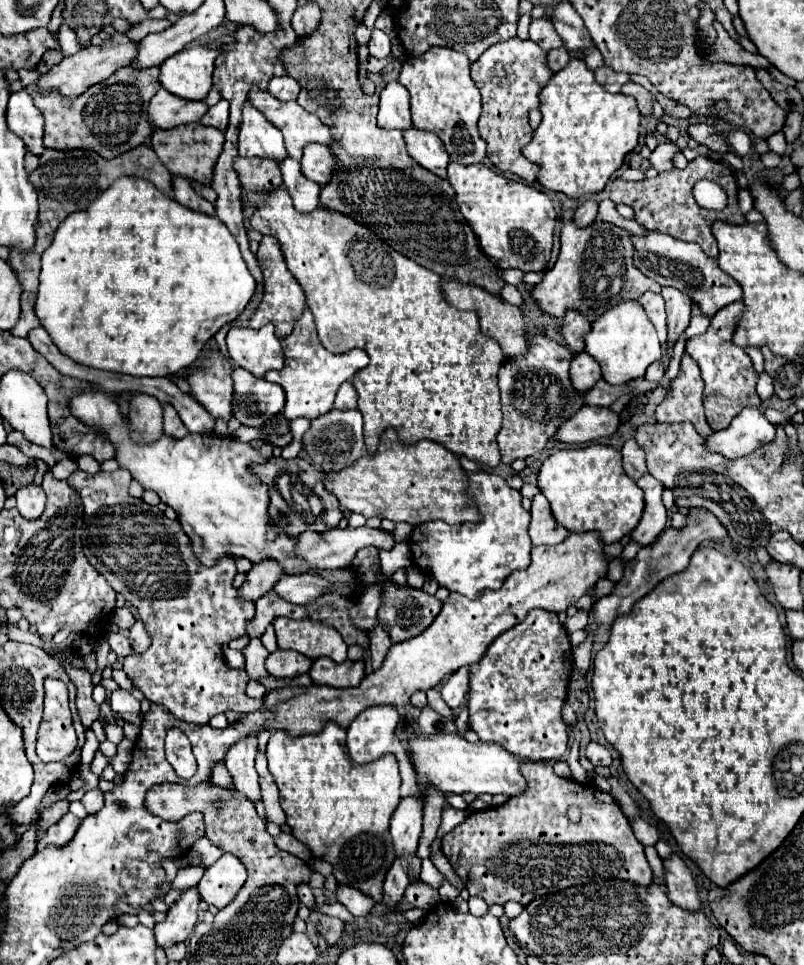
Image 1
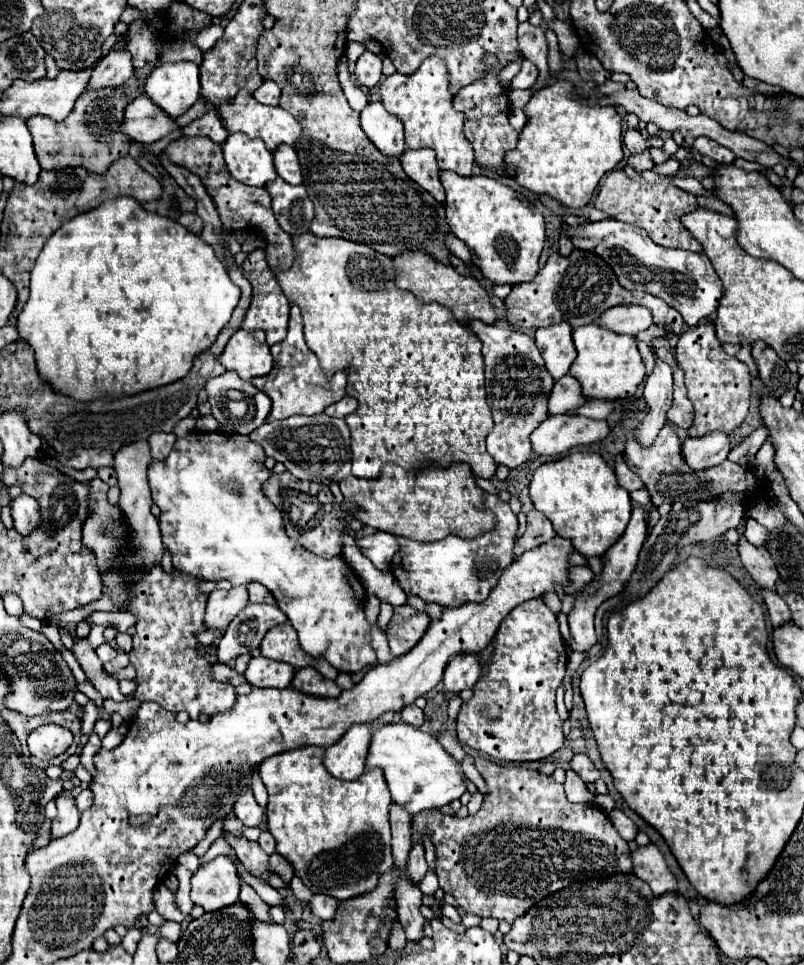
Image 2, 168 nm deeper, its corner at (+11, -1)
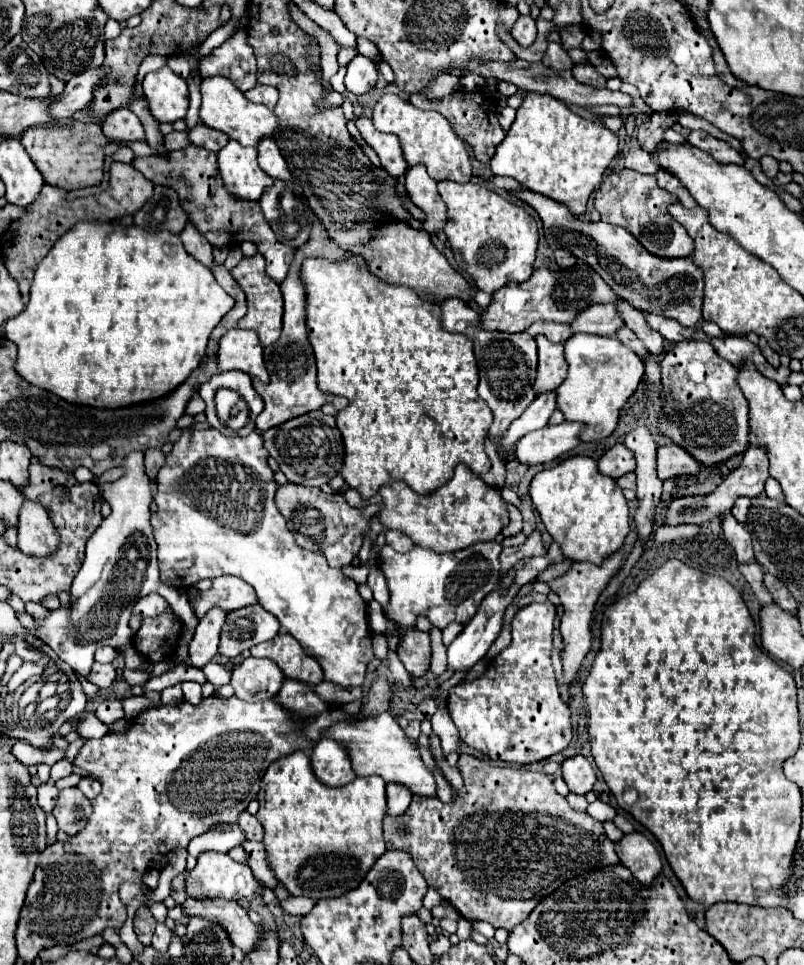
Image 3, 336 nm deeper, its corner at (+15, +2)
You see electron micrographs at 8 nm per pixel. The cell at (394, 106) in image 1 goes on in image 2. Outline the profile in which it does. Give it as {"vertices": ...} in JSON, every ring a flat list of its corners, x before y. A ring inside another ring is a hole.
{"vertices":[[381,101,369,103,361,111,361,127,365,135,381,149,381,153,399,157,405,151,403,123,389,113]]}

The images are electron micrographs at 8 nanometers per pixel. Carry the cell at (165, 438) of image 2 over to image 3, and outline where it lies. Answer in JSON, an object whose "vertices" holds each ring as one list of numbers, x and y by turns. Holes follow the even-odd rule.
{"vertices":[[147,450,145,452,145,472,147,472,147,478,151,482,155,482,157,472,163,466,163,460,165,460,163,452,157,452,157,450]]}

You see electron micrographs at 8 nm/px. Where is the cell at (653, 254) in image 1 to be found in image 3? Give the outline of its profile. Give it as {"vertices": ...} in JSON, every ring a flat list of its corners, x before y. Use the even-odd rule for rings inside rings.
{"vertices":[[517,188,509,192,535,208,539,218,543,220,545,240,553,250,565,248,573,256,589,264,619,298,627,300,641,312,677,320,681,326,693,328,699,324,703,304,703,270,693,264,693,258,657,258,637,246,637,240,625,228,573,218,573,214,563,204,527,188]]}

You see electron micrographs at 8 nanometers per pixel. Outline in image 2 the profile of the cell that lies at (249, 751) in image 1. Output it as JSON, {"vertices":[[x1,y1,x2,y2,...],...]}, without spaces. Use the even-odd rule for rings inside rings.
{"vertices":[[245,785,245,787,239,791,233,811,235,811,237,819,243,821,243,825,247,825,247,827,255,827,255,825,261,823,263,809,257,805,257,801,255,801,255,797,253,797,251,785]]}

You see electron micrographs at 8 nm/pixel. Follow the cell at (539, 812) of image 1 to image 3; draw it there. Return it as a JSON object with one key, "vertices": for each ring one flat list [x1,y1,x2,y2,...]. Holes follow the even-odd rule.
{"vertices":[[461,754,459,756,459,764,457,764,461,776,463,776,463,782,465,782,465,792,463,794,457,794,455,800,451,802,441,802,439,798,421,798,421,796,413,796,411,804,408,809,401,816,385,816,383,818,383,834,385,834,385,844,387,844,387,850,404,850,411,854,413,852,413,862,417,866,417,870,423,874,423,878,427,880,427,884,431,888,435,888,443,900,447,900,449,904,453,904,459,914,471,922,475,920,485,920,489,922,493,928,503,928,507,932,511,932,517,924,521,924,523,920,529,918,529,914,533,912,533,908,543,900,547,898,551,892,557,890,559,884,571,880,571,878,577,878,589,870,595,870,595,868,601,868,601,866,609,866,609,864,617,864,619,858,615,854,615,844,605,836,603,832,603,824,593,820,587,812,575,812,567,800,563,796,557,794,557,790,553,788,553,780,551,776,547,774,541,774,541,772,531,772,531,770,525,770,525,768,519,768,519,770,513,770,513,768,497,768,497,766,489,766,485,760,479,760,479,758,473,758,469,754]]}

